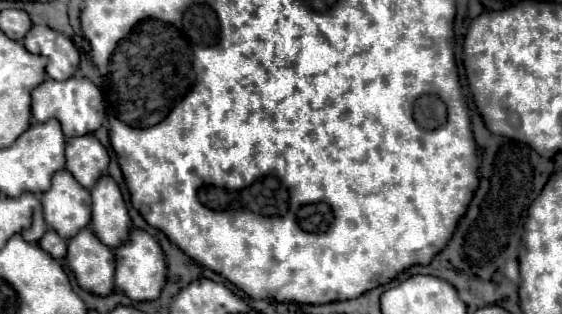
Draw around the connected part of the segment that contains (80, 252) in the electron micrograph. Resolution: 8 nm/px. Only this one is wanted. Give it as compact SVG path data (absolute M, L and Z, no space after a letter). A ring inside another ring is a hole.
M84 227L68 239L66 263L78 285L94 295L110 295L114 289L114 255Z

